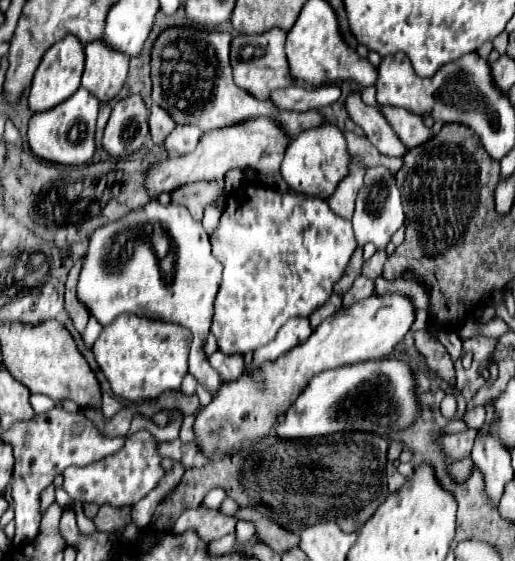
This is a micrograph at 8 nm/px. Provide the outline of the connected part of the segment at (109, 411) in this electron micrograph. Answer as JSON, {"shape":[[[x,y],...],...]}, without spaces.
{"shape":[[[105,392],[102,393],[102,396],[103,399],[101,411],[106,418],[111,418],[115,415],[115,410],[118,410],[121,405],[119,405],[119,403],[115,401],[115,398],[111,397]]]}

